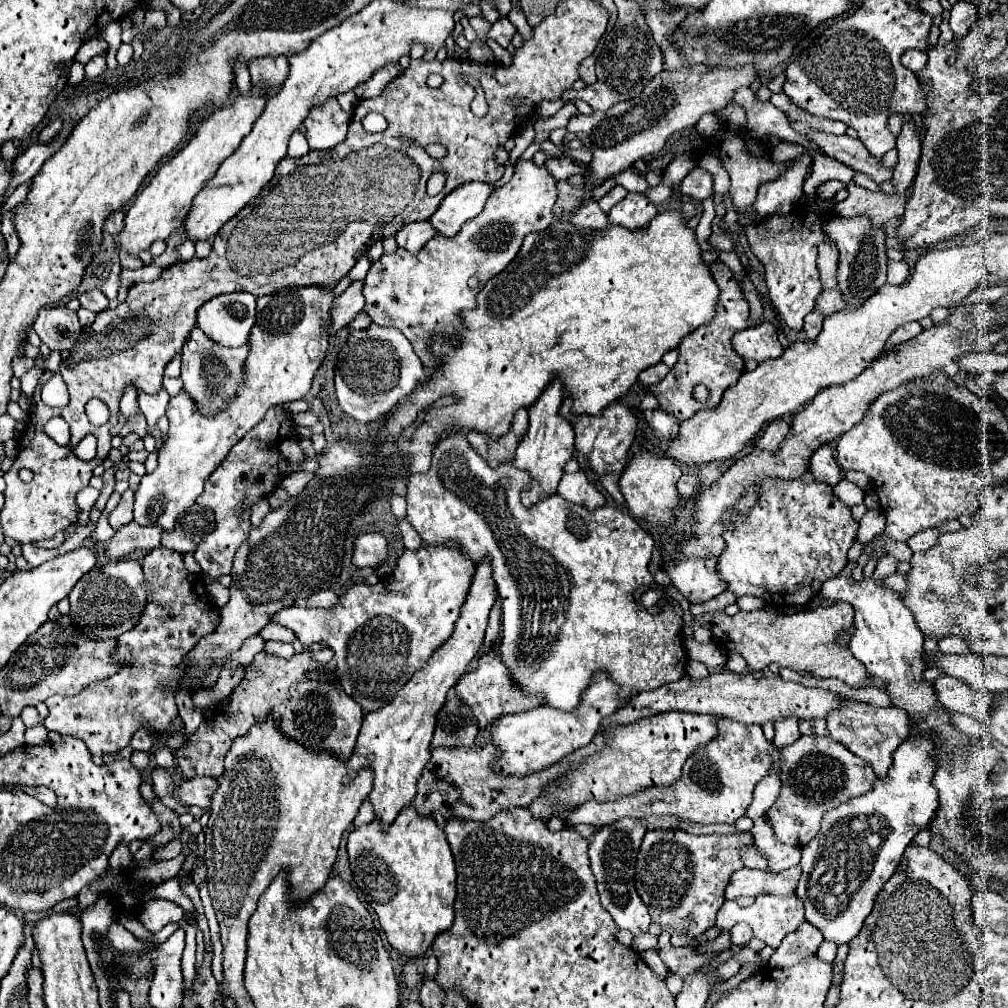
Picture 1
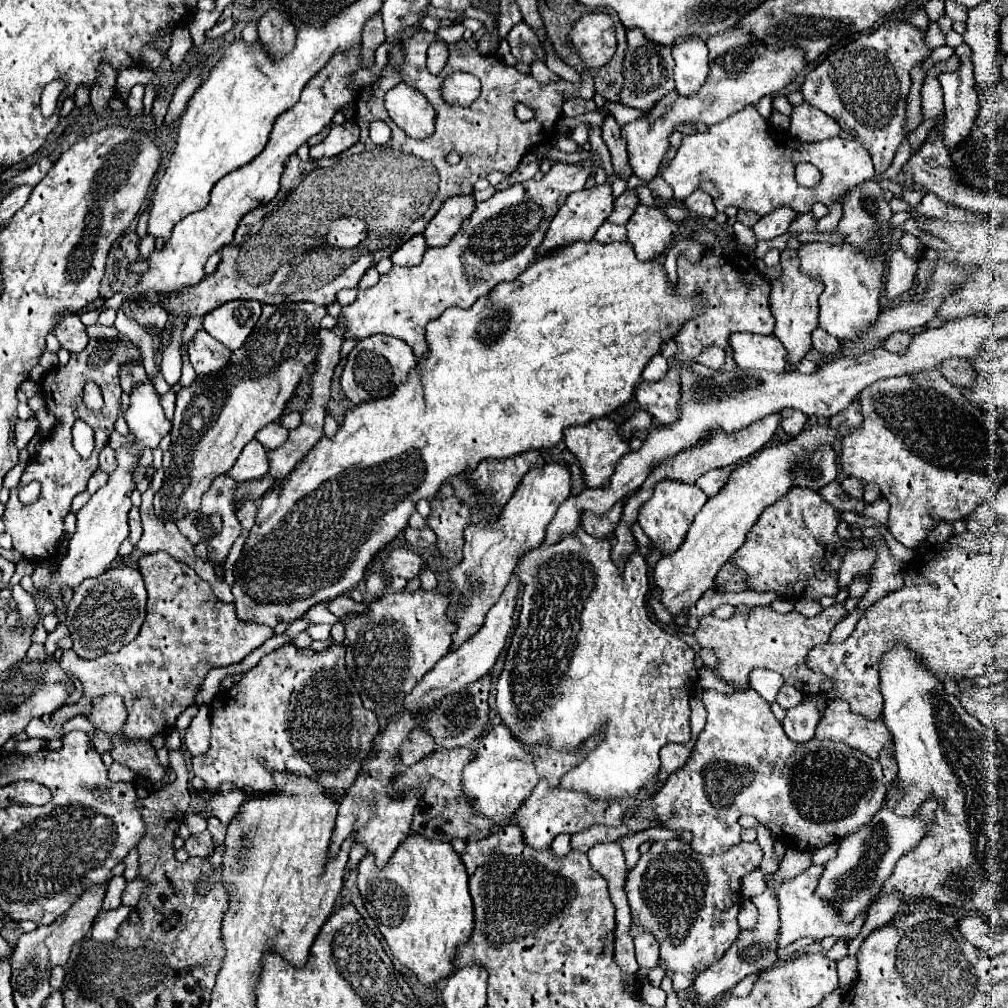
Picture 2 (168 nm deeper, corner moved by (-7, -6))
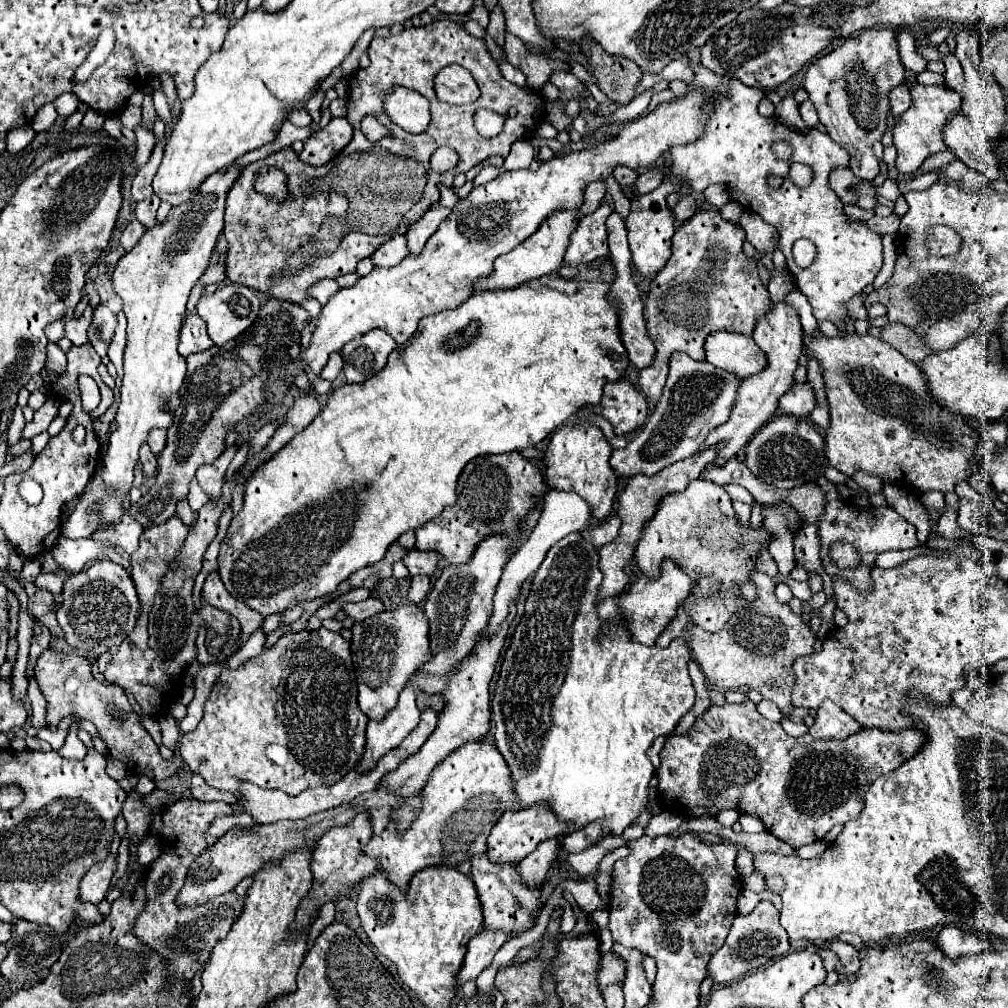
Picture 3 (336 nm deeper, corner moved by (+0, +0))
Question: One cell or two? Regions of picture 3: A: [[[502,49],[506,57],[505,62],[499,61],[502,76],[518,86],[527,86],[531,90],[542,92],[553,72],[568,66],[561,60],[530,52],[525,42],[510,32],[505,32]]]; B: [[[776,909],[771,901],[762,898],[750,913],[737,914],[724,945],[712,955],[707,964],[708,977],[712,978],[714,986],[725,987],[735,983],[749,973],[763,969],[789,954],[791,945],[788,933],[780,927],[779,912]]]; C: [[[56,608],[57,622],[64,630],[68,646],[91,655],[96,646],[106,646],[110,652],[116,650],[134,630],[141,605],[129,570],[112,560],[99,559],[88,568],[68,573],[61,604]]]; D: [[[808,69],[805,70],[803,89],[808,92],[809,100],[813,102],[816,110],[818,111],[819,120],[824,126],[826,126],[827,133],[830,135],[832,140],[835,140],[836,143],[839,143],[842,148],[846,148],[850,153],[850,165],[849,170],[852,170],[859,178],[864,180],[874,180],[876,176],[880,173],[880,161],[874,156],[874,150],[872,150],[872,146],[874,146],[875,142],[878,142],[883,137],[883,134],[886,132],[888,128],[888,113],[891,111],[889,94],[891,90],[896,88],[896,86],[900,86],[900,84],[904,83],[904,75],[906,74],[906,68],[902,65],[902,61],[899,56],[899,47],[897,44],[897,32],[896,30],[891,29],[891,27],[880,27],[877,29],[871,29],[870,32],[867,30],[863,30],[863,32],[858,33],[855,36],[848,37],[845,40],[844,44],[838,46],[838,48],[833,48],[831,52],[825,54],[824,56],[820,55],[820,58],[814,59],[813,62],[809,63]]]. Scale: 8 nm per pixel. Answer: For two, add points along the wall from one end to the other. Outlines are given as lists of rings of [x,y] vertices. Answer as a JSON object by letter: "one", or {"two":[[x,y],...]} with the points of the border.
{"A":{"two":[[506,61],[517,67],[525,75],[529,86]]},"B":"one","C":"one","D":"one"}

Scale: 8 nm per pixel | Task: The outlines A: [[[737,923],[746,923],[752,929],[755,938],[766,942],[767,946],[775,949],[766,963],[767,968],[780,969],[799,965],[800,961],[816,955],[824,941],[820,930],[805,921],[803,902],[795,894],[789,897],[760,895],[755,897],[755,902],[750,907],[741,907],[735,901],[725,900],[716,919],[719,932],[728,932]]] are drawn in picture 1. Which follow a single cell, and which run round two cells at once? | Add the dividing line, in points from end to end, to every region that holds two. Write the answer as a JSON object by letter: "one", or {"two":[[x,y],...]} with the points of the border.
{"A":{"two":[[804,922],[793,931],[790,931],[775,949]]}}

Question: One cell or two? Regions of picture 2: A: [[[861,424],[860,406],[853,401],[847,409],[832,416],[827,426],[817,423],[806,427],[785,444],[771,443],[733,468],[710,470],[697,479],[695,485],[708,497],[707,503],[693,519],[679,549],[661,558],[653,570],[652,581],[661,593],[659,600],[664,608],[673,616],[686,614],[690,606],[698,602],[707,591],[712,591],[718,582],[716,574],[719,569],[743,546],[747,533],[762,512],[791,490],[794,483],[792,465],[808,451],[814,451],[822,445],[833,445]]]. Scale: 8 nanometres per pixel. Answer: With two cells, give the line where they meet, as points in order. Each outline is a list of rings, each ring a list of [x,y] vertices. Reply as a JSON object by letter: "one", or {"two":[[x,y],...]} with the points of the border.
{"A":{"two":[[732,468],[726,483],[714,495],[708,497]]}}

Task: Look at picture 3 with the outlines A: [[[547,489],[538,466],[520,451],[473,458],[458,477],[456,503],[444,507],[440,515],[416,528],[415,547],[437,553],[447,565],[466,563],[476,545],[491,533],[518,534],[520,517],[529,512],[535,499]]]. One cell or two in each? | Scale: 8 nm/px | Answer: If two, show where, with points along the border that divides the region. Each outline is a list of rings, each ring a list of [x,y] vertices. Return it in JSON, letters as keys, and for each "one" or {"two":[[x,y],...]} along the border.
{"A":"one"}

